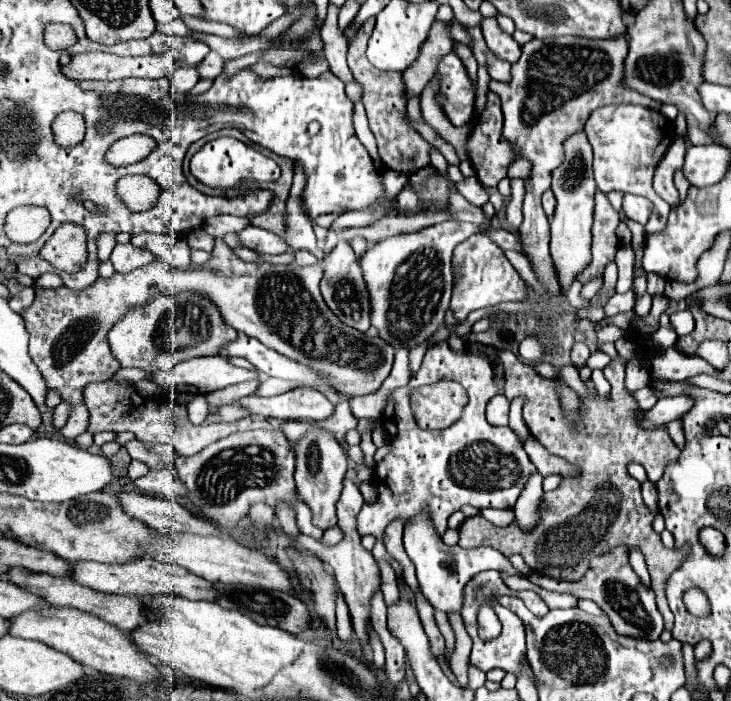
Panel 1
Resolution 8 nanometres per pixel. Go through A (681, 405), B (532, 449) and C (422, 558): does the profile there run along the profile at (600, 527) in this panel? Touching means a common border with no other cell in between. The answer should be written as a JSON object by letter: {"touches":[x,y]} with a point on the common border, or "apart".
{"A":{"touches":[646,426]},"B":{"touches":[556,456]},"C":{"touches":[480,546]}}

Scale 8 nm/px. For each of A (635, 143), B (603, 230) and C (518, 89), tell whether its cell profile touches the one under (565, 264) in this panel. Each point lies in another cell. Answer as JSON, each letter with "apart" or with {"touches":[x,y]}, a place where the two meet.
{"A":{"touches":[592,158]},"B":{"touches":[590,234]},"C":{"touches":[552,258]}}

